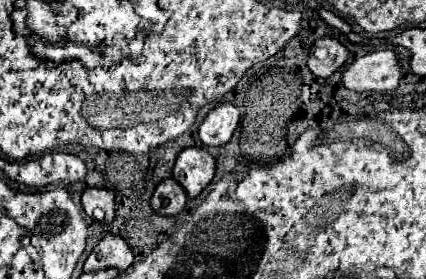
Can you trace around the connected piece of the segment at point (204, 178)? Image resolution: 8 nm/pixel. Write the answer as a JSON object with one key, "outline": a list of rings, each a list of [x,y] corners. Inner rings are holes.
{"outline":[[[185,148],[177,154],[173,178],[183,186],[189,198],[199,196],[213,180],[215,158],[205,148]]]}

